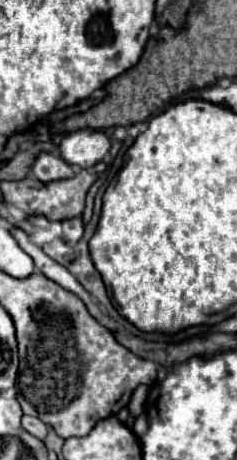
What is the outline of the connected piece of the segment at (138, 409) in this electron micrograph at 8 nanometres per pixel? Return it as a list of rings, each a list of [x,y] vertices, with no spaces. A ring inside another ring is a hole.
[[[138,385],[130,397],[130,403],[128,403],[128,409],[130,409],[130,415],[134,419],[138,419],[146,410],[146,399],[148,398],[148,385]]]

